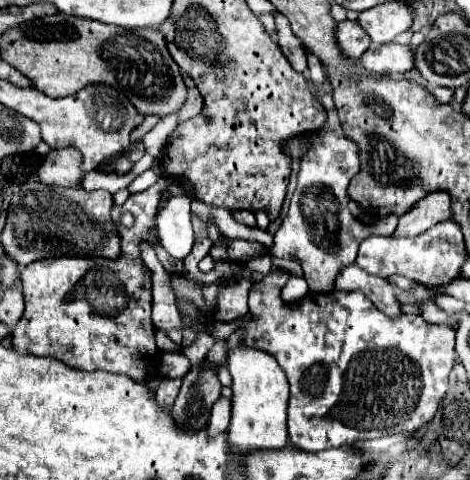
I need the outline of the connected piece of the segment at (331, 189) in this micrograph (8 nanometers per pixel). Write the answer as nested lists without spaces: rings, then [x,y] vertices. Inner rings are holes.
[[[335,132],[309,134],[309,140],[311,144],[301,160],[297,190],[291,198],[285,220],[275,234],[271,254],[287,260],[297,260],[303,268],[311,292],[325,294],[335,290],[335,278],[339,270],[355,262],[359,242],[367,238],[367,234],[391,236],[399,218],[394,214],[379,217],[369,228],[355,220],[347,208],[347,186],[351,178],[359,172],[357,144]]]

